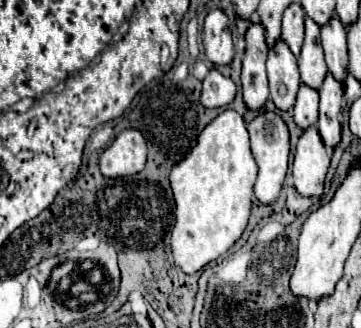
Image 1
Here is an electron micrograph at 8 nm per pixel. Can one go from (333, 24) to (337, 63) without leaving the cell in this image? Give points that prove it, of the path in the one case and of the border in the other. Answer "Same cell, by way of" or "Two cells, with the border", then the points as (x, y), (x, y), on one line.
Same cell, by way of (336, 32)

